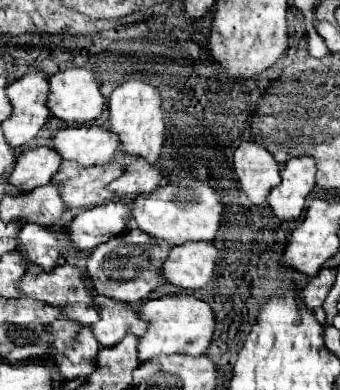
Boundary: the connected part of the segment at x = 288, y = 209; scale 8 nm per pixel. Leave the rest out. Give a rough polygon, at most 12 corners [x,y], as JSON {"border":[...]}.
{"border":[[312,156],[290,158],[268,194],[280,220],[298,220],[316,186]]}

